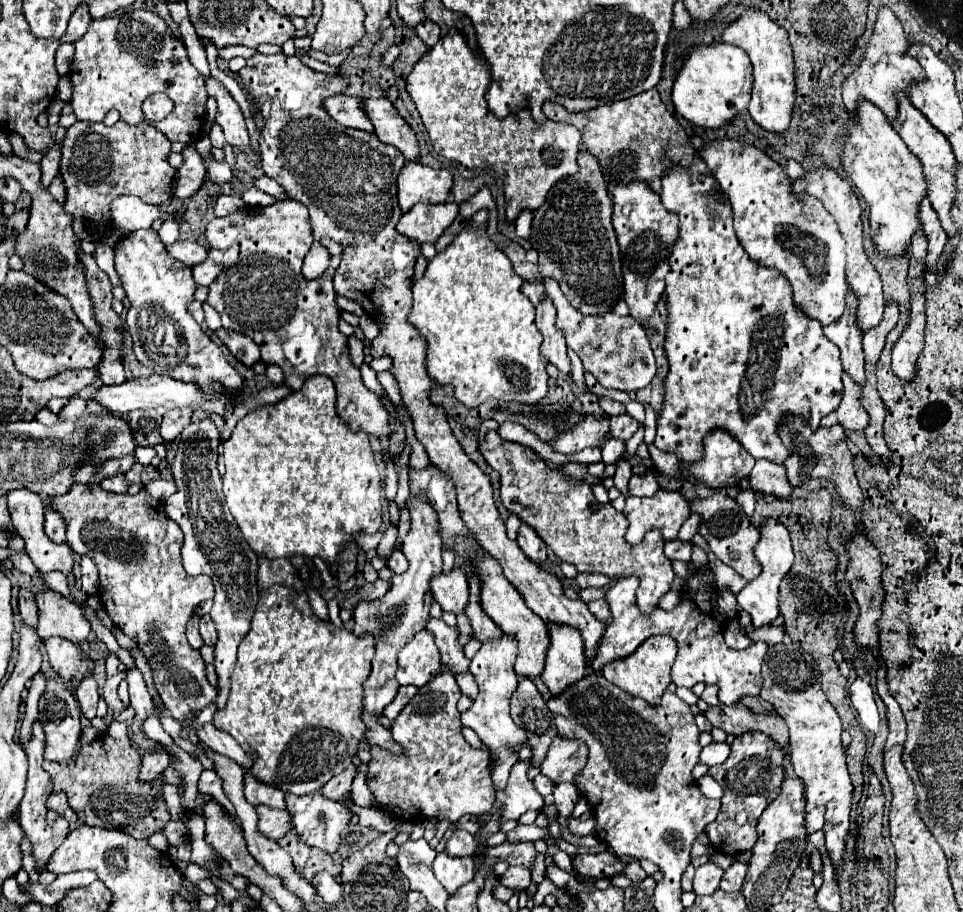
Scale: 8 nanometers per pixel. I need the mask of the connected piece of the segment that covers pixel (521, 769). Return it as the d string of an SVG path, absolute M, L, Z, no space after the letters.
M518 761L510 771L506 789L496 793L496 803L492 807L492 813L500 811L502 821L518 819L528 809L542 811L544 807L544 797L534 789L532 781L526 777L528 767L530 767L530 761Z

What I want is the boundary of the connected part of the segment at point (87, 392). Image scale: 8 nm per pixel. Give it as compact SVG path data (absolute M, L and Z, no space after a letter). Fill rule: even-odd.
M94 367L94 369L96 369L96 381L94 381L92 385L86 385L86 387L84 387L84 389L81 389L76 395L74 395L74 397L92 399L99 391L100 385L104 385L104 383L100 381L100 375L98 375L98 367Z

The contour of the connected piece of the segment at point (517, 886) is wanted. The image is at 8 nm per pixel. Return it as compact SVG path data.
M508 867L508 871L500 877L500 883L510 889L521 892L531 884L530 871L520 867Z

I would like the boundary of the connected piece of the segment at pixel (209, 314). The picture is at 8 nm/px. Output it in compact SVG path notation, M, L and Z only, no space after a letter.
M204 303L204 315L206 315L206 325L208 325L212 331L216 331L216 329L222 327L222 323L220 323L220 315L218 315L208 303Z

